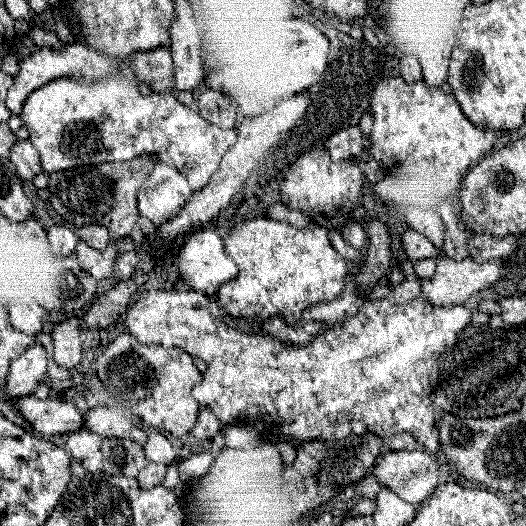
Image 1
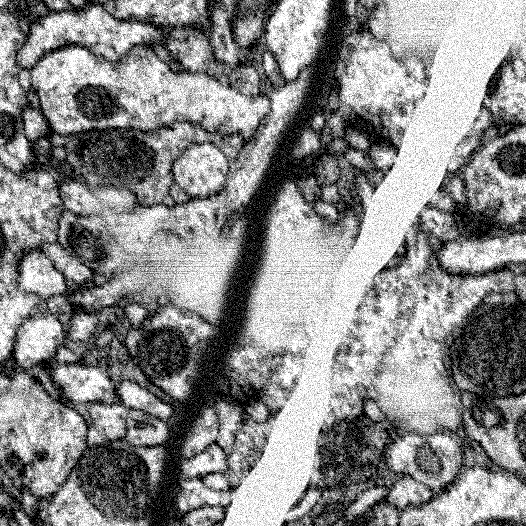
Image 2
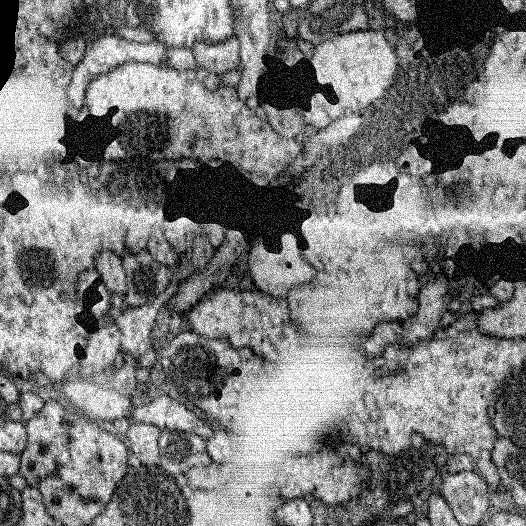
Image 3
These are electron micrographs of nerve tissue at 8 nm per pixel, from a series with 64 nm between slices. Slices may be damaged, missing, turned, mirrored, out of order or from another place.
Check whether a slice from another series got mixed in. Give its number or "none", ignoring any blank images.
none

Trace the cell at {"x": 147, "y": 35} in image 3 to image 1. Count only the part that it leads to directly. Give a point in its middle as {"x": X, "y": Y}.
{"x": 42, "y": 39}

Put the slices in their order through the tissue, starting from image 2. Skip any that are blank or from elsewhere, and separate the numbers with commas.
2, 1, 3

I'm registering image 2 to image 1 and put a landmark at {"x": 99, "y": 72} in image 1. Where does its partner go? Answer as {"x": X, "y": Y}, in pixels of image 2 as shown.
{"x": 117, "y": 38}

